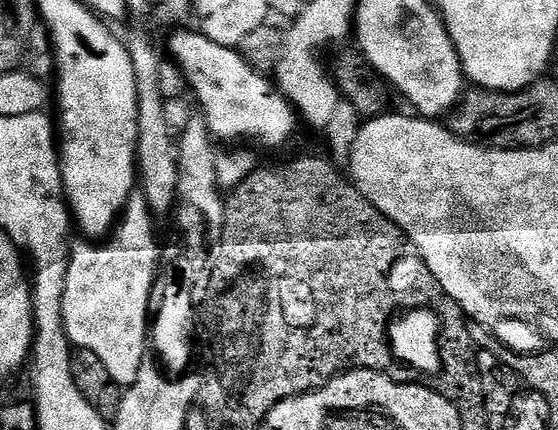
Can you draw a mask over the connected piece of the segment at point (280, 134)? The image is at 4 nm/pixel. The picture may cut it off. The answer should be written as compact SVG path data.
M178 30L173 33L174 36L170 40L170 52L169 55L172 57L175 64L178 64L182 67L182 73L186 76L186 83L188 85L189 91L194 92L193 99L196 101L198 99L198 104L202 109L200 109L201 115L204 117L206 125L210 127L211 137L217 138L218 136L222 140L250 140L253 136L258 136L258 140L263 144L266 148L278 148L281 144L286 144L290 139L294 136L294 120L296 121L296 113L292 105L290 105L289 100L286 99L285 96L282 95L281 92L278 91L277 87L272 86L271 81L270 84L266 81L267 77L263 75L263 73L258 72L249 64L245 58L242 57L241 51L225 48L224 46L220 46L216 42L212 42L207 38L207 36L203 36L201 31L194 30L194 32L184 32L185 30Z

